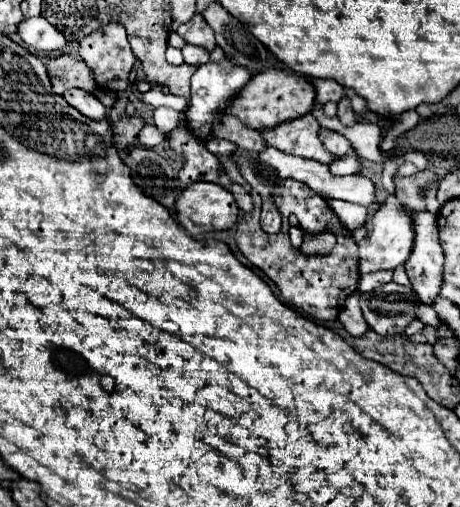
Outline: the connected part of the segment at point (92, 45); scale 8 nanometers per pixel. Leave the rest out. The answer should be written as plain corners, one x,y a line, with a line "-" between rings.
107,24
107,26
91,32
89,36
85,36
81,40
81,46
79,46
79,56
83,58
83,62
93,72
97,86
107,88
107,90
115,90
115,92
121,92
129,86
127,76
135,64
135,56
129,48
127,34
125,34
125,28
121,24

